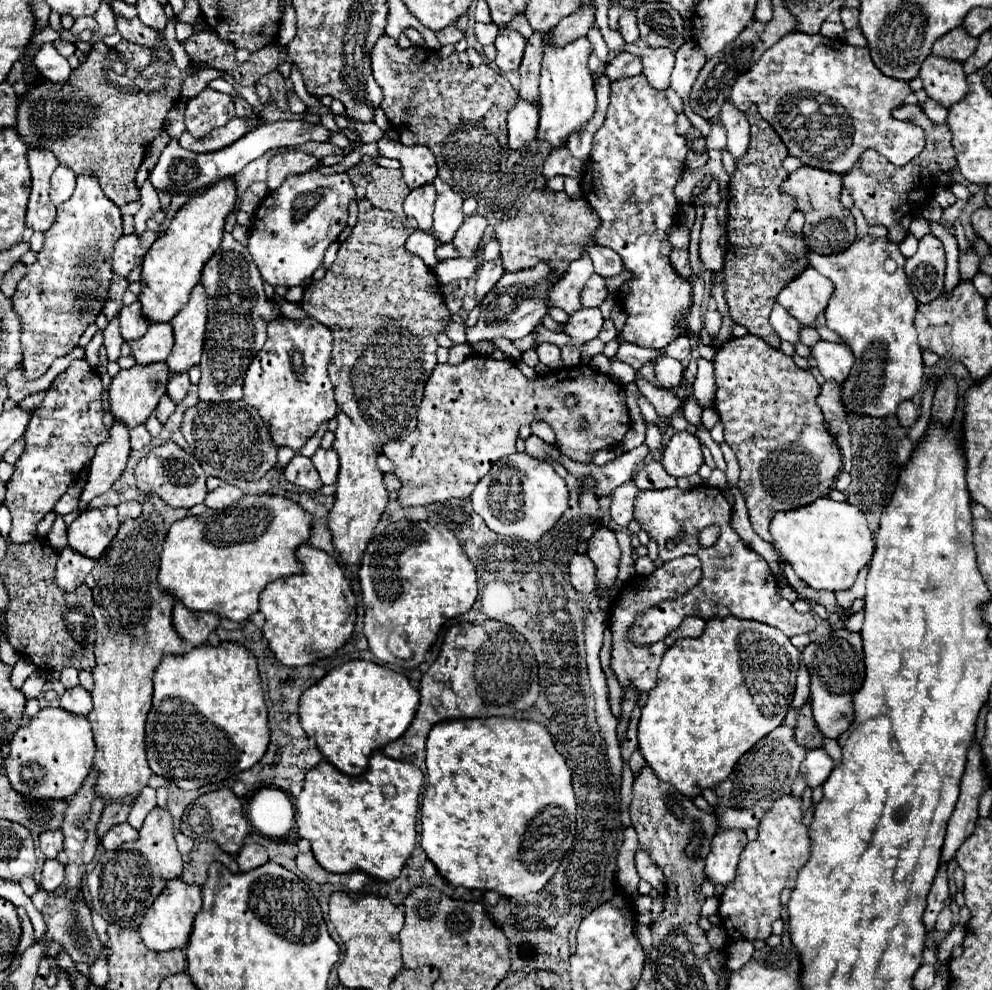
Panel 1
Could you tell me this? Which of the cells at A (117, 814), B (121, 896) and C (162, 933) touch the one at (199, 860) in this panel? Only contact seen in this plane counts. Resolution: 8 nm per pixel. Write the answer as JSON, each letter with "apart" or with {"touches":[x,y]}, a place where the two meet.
{"A":"apart","B":{"touches":[183,866]},"C":{"touches":[189,883]}}

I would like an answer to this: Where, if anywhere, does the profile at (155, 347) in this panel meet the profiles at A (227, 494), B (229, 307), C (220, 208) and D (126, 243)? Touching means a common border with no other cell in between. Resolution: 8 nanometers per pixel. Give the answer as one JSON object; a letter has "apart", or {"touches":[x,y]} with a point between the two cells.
{"A":"apart","B":"apart","C":{"touches":[159,322]},"D":"apart"}

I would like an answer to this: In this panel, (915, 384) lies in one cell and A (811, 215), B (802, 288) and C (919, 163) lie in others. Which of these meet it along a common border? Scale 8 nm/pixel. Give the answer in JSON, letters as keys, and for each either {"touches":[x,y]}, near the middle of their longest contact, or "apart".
{"A":{"touches":[834,252]},"B":{"touches":[828,279]},"C":{"touches":[891,241]}}

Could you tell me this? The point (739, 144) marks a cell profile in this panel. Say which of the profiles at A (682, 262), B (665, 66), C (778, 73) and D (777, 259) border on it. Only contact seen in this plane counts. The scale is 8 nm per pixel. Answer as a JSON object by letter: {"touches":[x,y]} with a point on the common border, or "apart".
{"A":"apart","B":"apart","C":{"touches":[735,106]},"D":{"touches":[749,136]}}

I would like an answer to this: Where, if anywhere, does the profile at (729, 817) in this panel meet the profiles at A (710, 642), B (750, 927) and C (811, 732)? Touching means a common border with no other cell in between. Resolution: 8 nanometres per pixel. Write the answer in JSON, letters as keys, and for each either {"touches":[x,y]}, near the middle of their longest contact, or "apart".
{"A":{"touches":[745,753]},"B":{"touches":[772,806]},"C":{"touches":[797,741]}}

